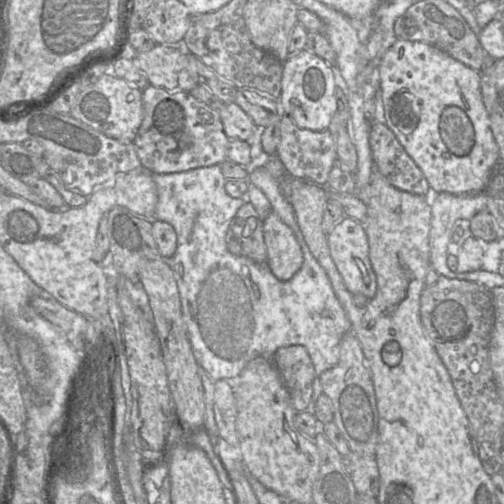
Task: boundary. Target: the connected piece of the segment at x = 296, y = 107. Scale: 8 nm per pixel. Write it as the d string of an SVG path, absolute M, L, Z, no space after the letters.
M306 49L289 57L283 63L280 101L285 115L300 128L312 131L328 129L335 110L335 88L331 66Z

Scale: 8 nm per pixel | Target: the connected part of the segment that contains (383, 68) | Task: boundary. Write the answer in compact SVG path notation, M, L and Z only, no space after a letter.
M407 40L394 42L381 58L378 71L385 124L420 168L432 194L472 195L485 191L500 157L482 101L481 73L432 45Z

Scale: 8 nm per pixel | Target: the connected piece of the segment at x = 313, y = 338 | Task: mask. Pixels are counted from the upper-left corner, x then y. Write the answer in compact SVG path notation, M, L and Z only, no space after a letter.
M220 165L153 174L153 179L158 194L154 220L171 224L177 234L176 252L167 262L174 272L186 330L199 366L214 381L231 380L238 377L255 357L273 358L281 347L302 345L312 360L317 377L334 367L339 361L341 340L351 332L351 322L339 303L326 272L311 254L297 224L293 207L280 190L279 180L270 174L266 166L250 173L248 179L252 186L266 195L271 211L290 227L301 247L303 264L288 281L276 278L267 264L256 263L229 252L226 234L230 222L246 202L241 198L233 198L226 192L227 179L223 176Z

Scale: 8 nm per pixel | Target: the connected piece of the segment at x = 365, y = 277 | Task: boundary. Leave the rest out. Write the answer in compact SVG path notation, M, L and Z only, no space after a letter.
M345 217L327 234L327 240L330 255L347 290L352 294L362 294L368 299L373 298L377 292L377 283L369 260L369 244L363 224Z

